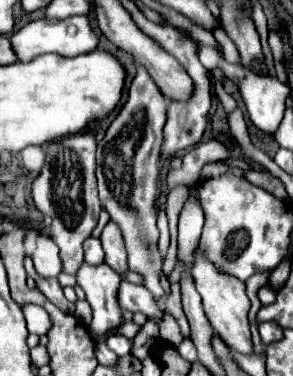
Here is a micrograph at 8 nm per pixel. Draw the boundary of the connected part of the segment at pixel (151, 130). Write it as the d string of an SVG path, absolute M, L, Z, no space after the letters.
M138 68L136 78L128 88L126 104L120 108L116 120L108 126L106 136L98 142L96 154L98 162L96 178L102 208L122 230L130 270L144 276L144 286L154 294L154 298L166 298L160 286L162 258L156 248L158 228L154 212L154 198L158 194L156 178L158 178L164 122L166 122L166 98L154 84L150 74L144 68Z

